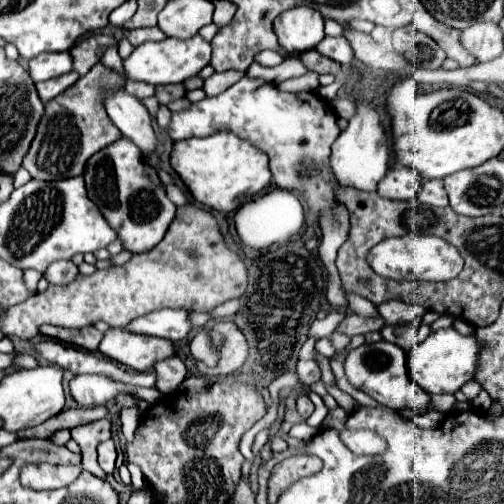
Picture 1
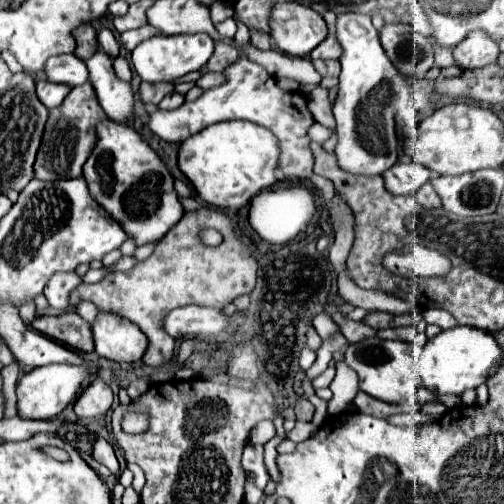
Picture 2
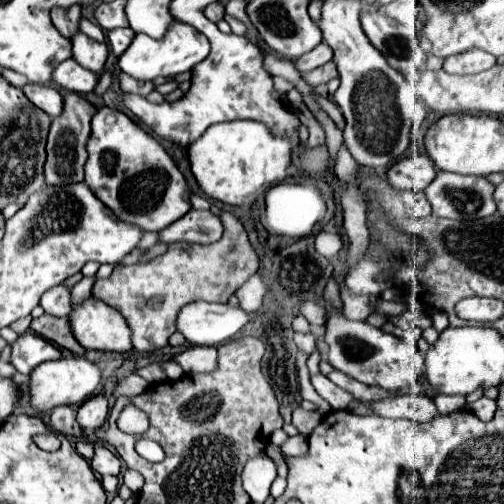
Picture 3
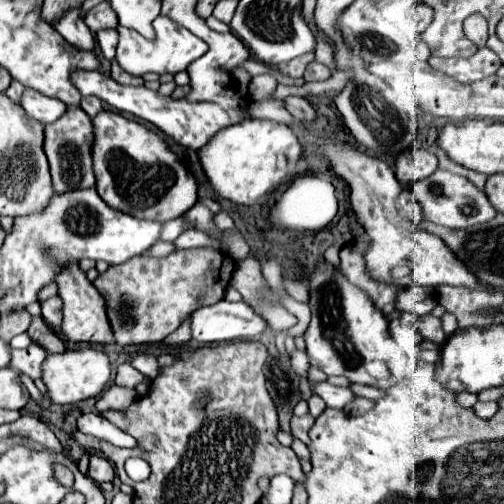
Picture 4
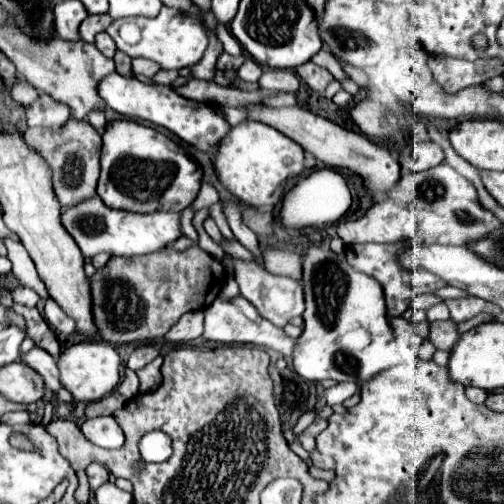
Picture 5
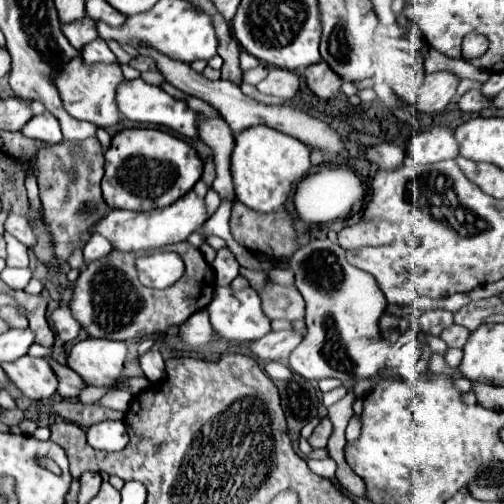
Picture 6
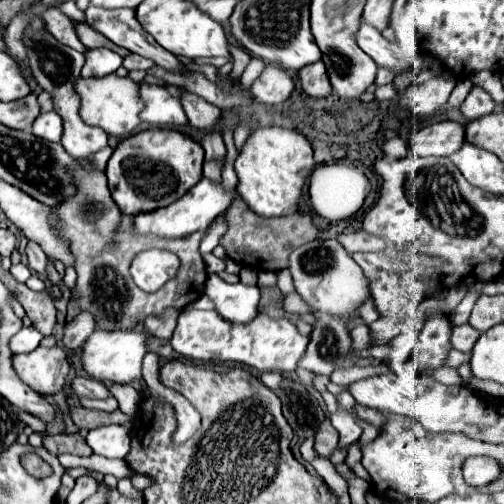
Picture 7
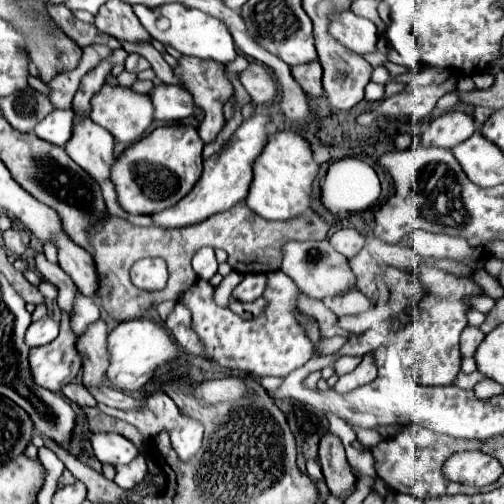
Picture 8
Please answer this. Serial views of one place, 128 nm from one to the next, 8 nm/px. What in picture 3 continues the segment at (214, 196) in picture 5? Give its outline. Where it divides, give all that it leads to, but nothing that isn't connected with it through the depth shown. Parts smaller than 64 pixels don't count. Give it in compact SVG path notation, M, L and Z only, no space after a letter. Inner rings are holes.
M190 210L186 216L160 232L160 242L194 242L212 244L224 234L224 226L210 210Z

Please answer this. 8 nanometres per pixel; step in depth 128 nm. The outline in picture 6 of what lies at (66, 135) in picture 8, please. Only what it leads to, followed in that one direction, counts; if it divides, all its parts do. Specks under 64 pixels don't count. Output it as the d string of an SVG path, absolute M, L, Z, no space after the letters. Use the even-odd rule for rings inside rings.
M44 112L40 116L34 116L24 128L22 132L30 138L38 138L44 140L48 144L60 144L62 142L62 132L60 132L60 124L56 120L54 114Z

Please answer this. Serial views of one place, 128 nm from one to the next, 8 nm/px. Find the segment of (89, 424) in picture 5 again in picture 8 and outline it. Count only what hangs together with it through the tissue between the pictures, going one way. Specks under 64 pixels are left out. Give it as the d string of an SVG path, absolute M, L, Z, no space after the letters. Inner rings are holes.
M114 432L92 434L90 442L100 462L110 462L118 466L118 464L130 464L138 456L136 446L130 440L126 440L124 436L114 434Z

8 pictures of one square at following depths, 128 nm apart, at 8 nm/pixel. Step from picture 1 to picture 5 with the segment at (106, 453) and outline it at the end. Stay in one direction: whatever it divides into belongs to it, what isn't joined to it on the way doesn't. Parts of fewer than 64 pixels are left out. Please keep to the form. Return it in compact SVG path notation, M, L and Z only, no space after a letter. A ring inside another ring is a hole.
M96 462L86 468L86 474L88 474L88 482L90 482L90 492L96 492L108 480L108 470Z

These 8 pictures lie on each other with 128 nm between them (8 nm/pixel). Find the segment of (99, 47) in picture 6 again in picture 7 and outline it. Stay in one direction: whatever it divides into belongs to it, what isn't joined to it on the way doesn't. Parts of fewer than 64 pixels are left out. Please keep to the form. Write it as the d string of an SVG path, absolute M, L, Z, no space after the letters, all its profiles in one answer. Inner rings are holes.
M108 48L86 50L86 64L82 68L82 78L108 76L108 74L116 72L120 66L122 66L122 58Z

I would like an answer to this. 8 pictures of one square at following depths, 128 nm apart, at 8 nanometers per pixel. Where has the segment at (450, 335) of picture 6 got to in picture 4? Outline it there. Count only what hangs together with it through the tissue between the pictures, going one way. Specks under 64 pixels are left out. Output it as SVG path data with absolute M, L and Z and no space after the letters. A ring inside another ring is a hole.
M432 314L416 318L416 328L418 328L418 332L422 334L424 340L432 340L438 346L442 346L446 342L446 334L442 330L442 320L434 318Z

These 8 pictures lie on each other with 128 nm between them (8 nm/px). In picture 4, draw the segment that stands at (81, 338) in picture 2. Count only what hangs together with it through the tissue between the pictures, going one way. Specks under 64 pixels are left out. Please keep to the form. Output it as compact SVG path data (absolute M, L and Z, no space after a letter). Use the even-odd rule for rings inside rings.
M34 316L32 324L28 328L28 336L32 338L32 342L40 344L46 352L64 352L64 342L54 334L54 330L44 322L42 316Z

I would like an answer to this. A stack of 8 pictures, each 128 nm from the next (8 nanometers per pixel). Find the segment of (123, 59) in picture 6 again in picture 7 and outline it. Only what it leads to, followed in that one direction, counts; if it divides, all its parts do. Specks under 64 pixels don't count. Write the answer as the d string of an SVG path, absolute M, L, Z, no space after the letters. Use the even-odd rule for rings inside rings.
M74 22L74 28L76 28L76 34L78 34L80 42L82 42L86 48L100 48L100 46L104 46L104 48L108 48L108 50L112 50L112 52L118 52L120 56L128 56L128 54L130 54L128 50L112 44L108 38L104 38L100 32L92 30L92 28L90 28L88 24L84 24L84 22Z

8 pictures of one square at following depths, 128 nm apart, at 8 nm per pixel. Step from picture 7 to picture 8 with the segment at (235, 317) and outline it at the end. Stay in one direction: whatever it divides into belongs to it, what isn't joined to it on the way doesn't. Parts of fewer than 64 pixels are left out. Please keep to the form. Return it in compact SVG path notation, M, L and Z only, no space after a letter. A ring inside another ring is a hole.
M246 274L244 280L232 292L232 296L244 302L252 302L262 296L264 288L266 288L266 274Z

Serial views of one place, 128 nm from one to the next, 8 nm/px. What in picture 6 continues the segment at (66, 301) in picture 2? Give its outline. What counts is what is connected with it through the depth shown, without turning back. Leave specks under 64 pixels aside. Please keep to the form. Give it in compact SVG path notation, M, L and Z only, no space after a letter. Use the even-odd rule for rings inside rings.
M58 306L52 312L52 324L54 324L54 332L60 340L74 340L82 330L78 320L68 312L68 306Z

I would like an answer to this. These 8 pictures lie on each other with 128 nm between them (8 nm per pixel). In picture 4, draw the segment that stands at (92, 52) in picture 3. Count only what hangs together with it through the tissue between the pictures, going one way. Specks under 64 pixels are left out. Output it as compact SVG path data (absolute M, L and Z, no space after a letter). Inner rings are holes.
M72 8L60 16L60 20L54 20L52 28L72 46L82 50L94 50L94 36L88 32L88 26L84 24L84 18L80 16L80 8Z

